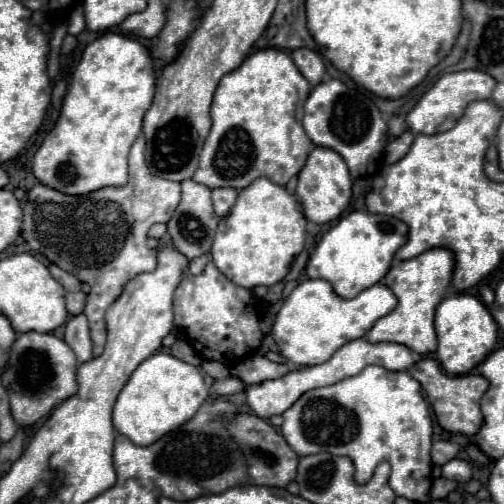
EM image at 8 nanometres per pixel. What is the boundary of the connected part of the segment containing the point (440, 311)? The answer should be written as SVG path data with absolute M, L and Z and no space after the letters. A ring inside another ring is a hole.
M456 293L446 297L436 309L436 335L438 349L436 357L450 375L470 373L488 353L492 353L498 339L498 325L490 311L472 295Z

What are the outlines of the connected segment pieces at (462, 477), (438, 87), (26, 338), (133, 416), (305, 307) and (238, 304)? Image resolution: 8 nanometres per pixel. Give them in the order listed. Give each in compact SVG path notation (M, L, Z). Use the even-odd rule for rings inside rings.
M452 459L442 467L442 477L452 479L452 481L460 481L466 483L472 477L472 469L464 459Z
M456 71L456 73L446 73L440 77L424 95L422 99L414 105L414 109L406 115L406 125L414 133L424 133L424 135L434 135L448 131L456 125L456 121L462 117L464 109L472 101L480 99L490 99L492 89L496 87L496 81L484 73L484 71Z
M22 333L12 345L10 361L2 373L2 383L10 393L10 409L14 421L18 425L34 425L38 419L46 417L60 401L72 397L78 389L76 365L76 355L62 339L50 333Z
M160 351L144 359L122 387L112 413L114 427L136 445L152 445L164 433L178 429L184 421L190 421L208 397L210 389L206 387L198 367Z
M306 279L290 293L282 309L278 311L272 327L272 337L286 361L300 367L320 365L348 341L364 337L378 319L382 319L396 307L396 303L396 295L384 283L372 285L354 299L344 299L334 293L328 281Z
M208 263L200 275L186 275L178 285L174 293L174 327L184 333L184 339L194 347L194 351L202 359L220 361L224 365L236 365L244 355L256 351L262 343L256 303L258 303L258 297L252 293L252 289L234 285L214 267L214 263Z

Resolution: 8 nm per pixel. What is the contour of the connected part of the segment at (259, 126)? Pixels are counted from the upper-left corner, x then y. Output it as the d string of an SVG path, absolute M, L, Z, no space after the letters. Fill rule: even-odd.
M260 49L248 55L238 69L222 77L214 93L210 111L212 129L204 141L200 165L192 179L212 189L244 189L258 177L286 185L300 173L308 153L314 149L300 121L308 93L310 83L286 51Z

